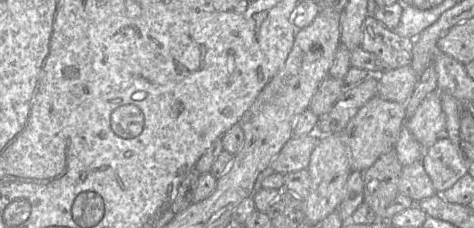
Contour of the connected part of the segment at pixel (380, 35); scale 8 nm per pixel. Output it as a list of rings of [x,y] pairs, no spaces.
[[[368,16],[362,25],[361,48],[375,54],[382,62],[384,70],[409,65],[413,43],[414,40],[387,29],[374,16]]]

